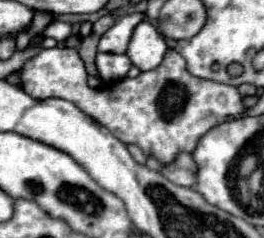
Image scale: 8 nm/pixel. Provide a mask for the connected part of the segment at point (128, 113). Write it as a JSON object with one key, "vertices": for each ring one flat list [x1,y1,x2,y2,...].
{"vertices":[[52,47,40,49,40,53,28,59,20,73,24,91,34,99,66,99,88,113,94,121,104,125,122,143,138,145,144,155,170,163,180,151,192,151,198,139,214,125,222,123,228,115,240,115,244,111,242,97,236,87,222,85,194,77,186,71,182,55,168,49,164,61,138,77,114,81,110,85,92,89,88,85,88,73,76,49]]}

